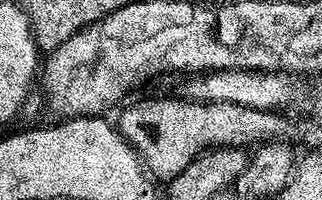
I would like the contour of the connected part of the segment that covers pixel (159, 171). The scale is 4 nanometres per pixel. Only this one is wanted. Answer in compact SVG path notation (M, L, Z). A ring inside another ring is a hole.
M187 97L146 99L121 113L118 130L157 180L171 181L209 149L243 148L244 143L263 145L288 135L290 121L288 123L284 115L287 114L239 107L233 103L197 103Z

